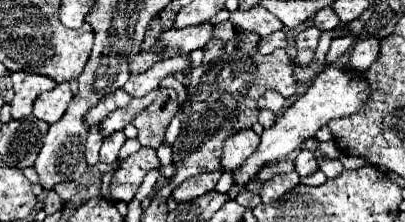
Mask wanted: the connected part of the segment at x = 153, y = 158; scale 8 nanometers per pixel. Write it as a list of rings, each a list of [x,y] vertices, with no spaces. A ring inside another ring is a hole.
[[[142,147],[130,157],[126,157],[124,161],[120,161],[118,169],[112,175],[110,199],[128,203],[136,195],[144,175],[154,167],[160,167],[160,161],[158,161],[156,149],[152,147]]]

